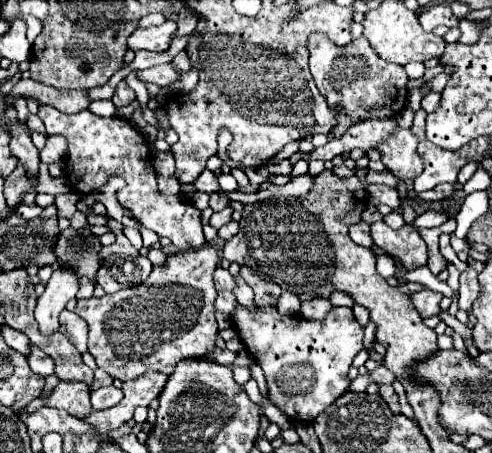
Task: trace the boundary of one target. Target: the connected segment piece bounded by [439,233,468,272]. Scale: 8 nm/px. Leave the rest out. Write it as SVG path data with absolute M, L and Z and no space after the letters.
M443 233L439 237L439 249L443 257L446 257L450 262L452 262L459 272L463 272L467 269L468 265L466 262L462 262L457 254L454 252L450 244L450 235Z

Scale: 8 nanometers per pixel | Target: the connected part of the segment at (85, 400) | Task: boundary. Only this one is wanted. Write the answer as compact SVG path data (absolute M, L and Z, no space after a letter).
M62 381L52 391L52 395L46 399L44 405L64 409L70 415L76 415L76 417L84 419L86 415L92 413L90 389L84 381Z

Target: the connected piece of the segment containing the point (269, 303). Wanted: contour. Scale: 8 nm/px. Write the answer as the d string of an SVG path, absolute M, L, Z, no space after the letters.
M242 267L240 277L246 281L246 285L250 285L254 289L256 305L260 305L260 307L276 307L278 297L282 295L282 289L276 283L254 275L252 271L248 271L248 267Z

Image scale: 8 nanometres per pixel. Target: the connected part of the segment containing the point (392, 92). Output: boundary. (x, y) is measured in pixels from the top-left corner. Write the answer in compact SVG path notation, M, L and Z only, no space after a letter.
M312 35L312 39L308 39L308 51L310 71L316 87L328 99L330 107L342 105L342 115L334 127L336 137L340 137L350 125L358 121L394 117L404 109L408 95L408 75L404 73L404 67L380 59L364 37L358 37L352 43L338 47L324 35Z

